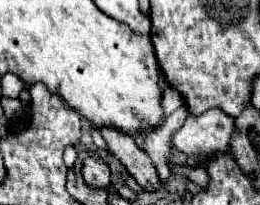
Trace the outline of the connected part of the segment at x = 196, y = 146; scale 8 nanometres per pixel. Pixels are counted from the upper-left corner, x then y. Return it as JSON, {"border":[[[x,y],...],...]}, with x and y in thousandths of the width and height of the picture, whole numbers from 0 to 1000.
{"border":[[[835,522],[773,561],[727,551],[712,600],[658,659],[658,707],[712,756],[873,737],[896,620],[896,580]]]}

